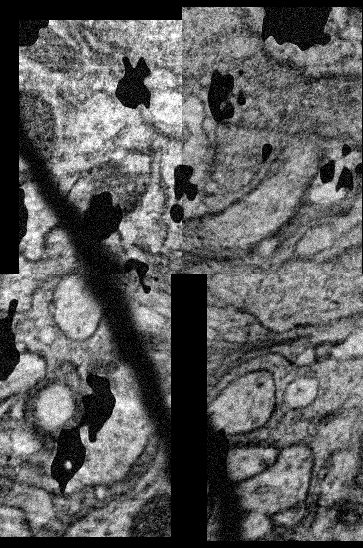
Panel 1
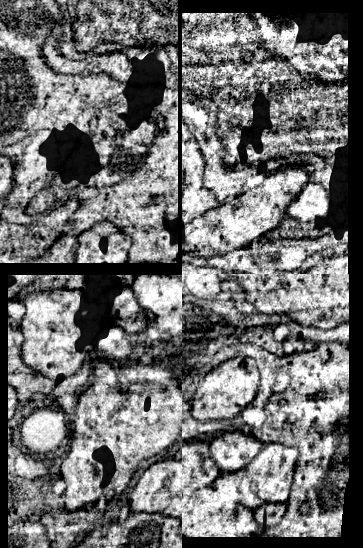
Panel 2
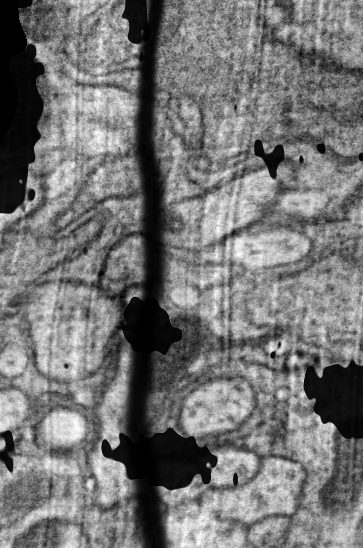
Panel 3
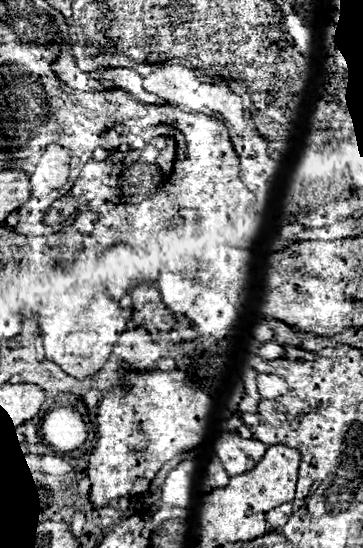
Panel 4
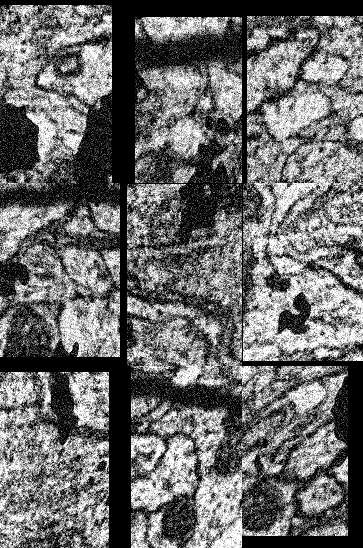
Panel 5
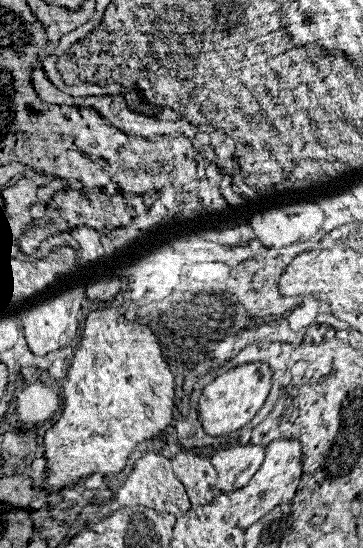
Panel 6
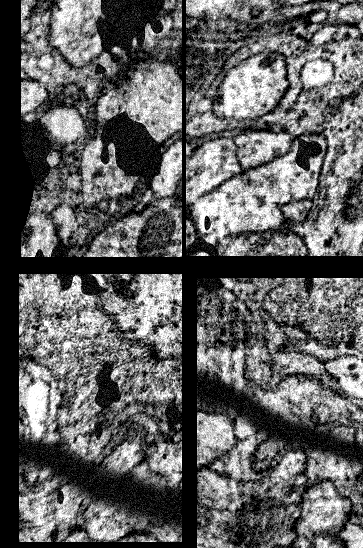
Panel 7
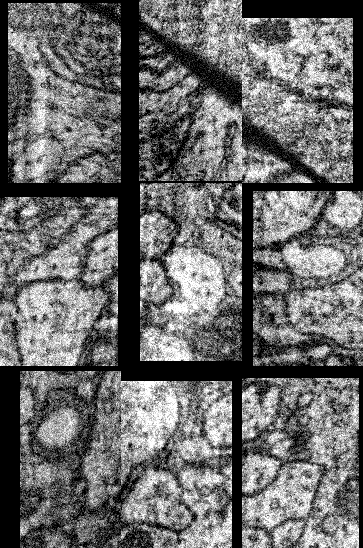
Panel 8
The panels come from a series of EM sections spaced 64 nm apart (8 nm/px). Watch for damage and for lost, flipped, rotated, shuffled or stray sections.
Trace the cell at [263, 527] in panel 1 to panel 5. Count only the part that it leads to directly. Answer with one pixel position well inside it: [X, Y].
[95, 337]

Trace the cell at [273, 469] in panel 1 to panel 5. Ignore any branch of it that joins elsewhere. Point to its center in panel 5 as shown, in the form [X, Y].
[176, 474]

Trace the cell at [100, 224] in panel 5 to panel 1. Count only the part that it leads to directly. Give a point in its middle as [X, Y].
[245, 406]

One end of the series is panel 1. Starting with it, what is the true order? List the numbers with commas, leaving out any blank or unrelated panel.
1, 7, 4, 2, 8, 3, 6, 5

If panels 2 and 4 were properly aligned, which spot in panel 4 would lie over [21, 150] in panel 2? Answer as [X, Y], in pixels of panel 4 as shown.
[31, 163]

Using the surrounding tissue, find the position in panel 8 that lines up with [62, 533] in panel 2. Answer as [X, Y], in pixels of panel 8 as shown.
[81, 536]

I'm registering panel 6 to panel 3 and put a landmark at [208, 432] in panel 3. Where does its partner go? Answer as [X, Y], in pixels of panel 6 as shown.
[222, 428]

